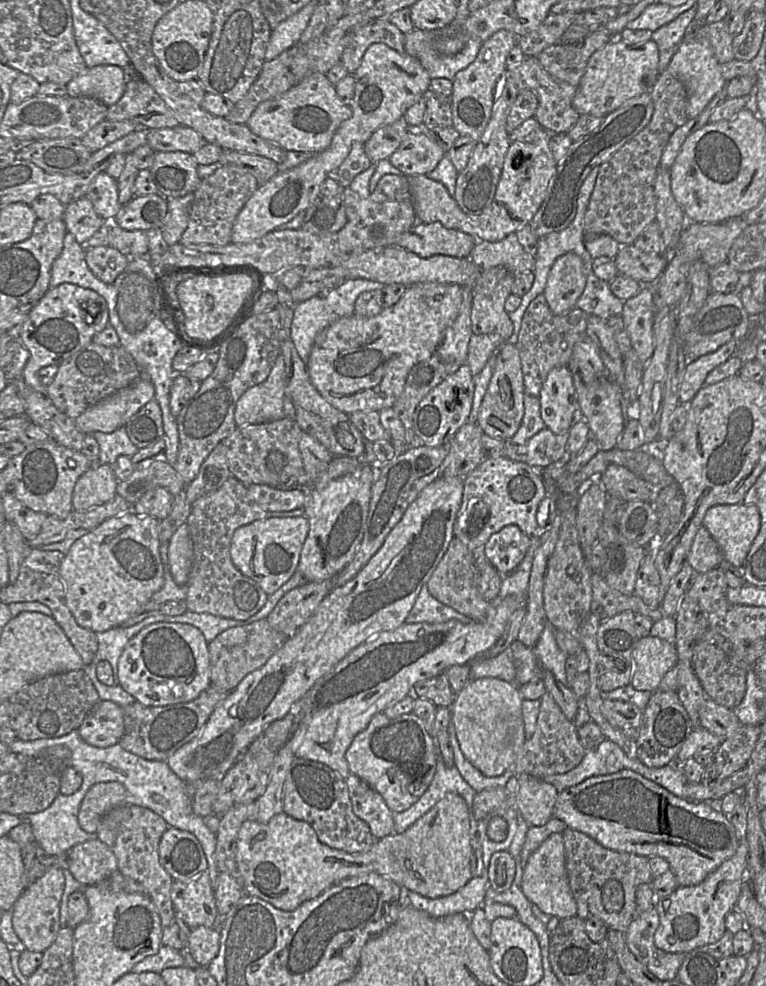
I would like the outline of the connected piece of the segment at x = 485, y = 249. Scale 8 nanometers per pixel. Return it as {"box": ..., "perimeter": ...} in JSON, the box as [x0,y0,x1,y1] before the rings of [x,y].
{"box":[470,232,535,276],"perimeter":[[[516,232],[495,242],[478,241],[471,251],[470,259],[481,270],[502,266],[515,276],[533,271],[535,265],[534,258],[518,243]]]}

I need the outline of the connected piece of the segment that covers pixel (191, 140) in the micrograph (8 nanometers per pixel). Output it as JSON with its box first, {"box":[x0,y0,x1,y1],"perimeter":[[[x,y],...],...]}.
{"box":[147,125,206,154],"perimeter":[[[178,125],[172,128],[150,129],[147,134],[147,144],[154,151],[182,151],[194,154],[206,141],[192,128]]]}

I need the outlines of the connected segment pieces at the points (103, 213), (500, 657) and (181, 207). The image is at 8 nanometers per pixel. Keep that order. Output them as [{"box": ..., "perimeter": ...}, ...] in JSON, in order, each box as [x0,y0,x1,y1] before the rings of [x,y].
[{"box":[86,171,123,221],"perimeter":[[[106,171],[94,178],[86,196],[91,200],[96,213],[105,221],[113,221],[123,208],[118,199],[117,179]]]},{"box":[470,648,516,682],"perimeter":[[[507,648],[495,657],[479,656],[470,663],[470,680],[498,678],[508,682],[516,680],[514,654]]]},{"box":[162,194,193,246],"perimeter":[[[193,194],[166,199],[168,212],[162,228],[162,235],[168,246],[171,246],[179,243],[182,234],[187,228]]]}]

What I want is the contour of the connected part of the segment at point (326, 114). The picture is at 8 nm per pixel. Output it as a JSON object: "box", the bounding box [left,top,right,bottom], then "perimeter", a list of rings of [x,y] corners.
{"box":[246,73,352,153],"perimeter":[[[314,73],[286,92],[260,103],[246,125],[254,134],[285,151],[319,153],[329,147],[336,130],[351,116],[352,108],[341,101],[327,75]]]}

